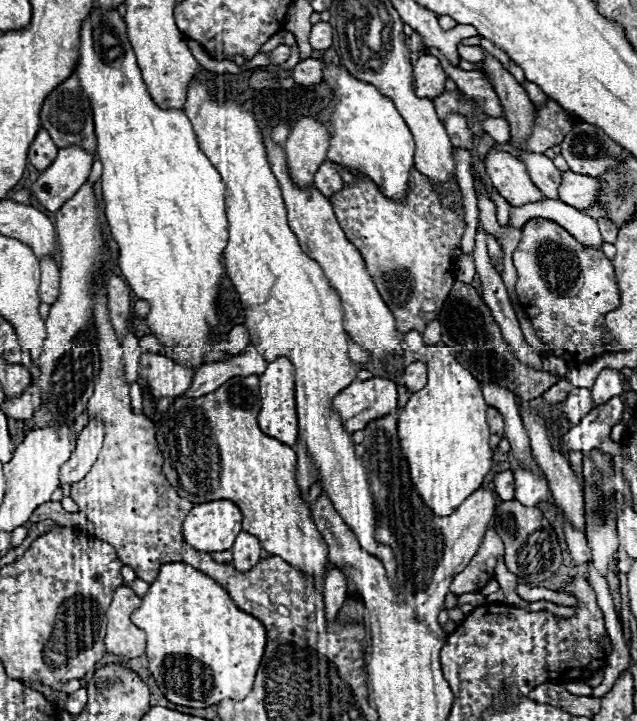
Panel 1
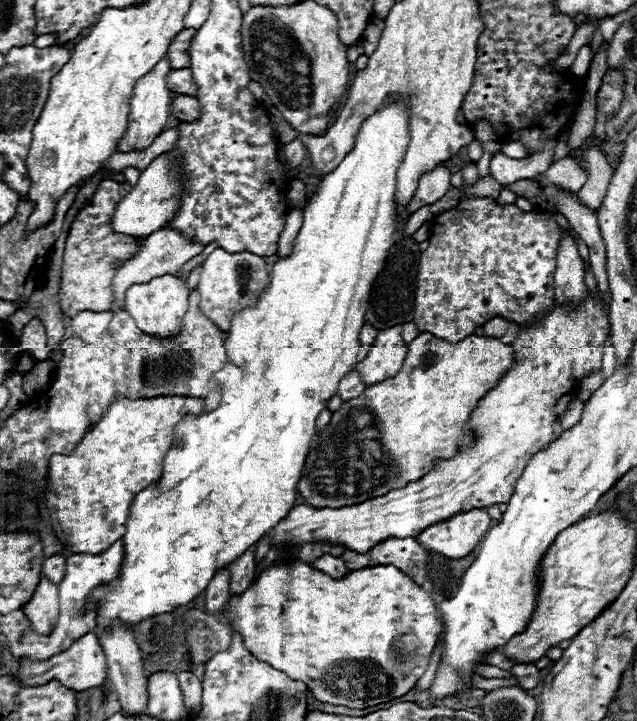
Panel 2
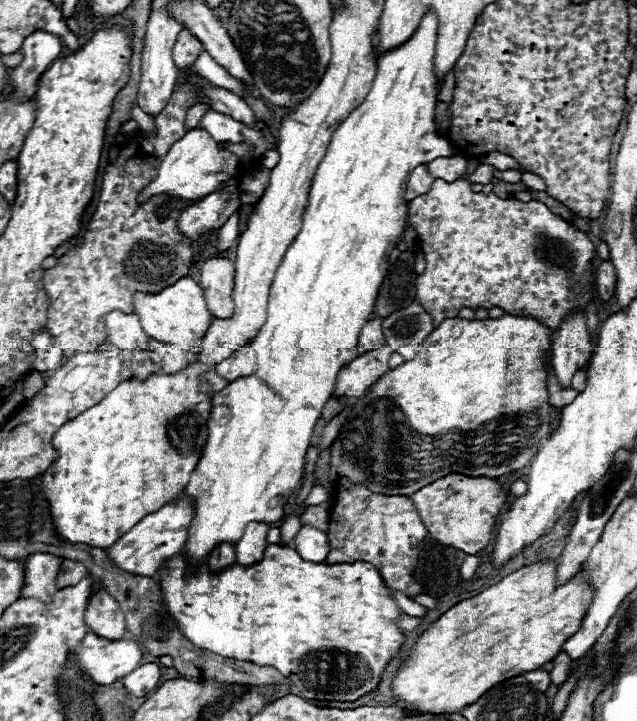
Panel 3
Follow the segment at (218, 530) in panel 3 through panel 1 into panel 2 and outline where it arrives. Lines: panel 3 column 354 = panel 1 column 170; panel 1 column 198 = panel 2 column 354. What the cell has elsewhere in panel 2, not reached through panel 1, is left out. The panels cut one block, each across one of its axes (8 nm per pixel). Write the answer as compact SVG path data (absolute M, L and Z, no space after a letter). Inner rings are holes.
M392 104L386 106L384 110L372 114L368 120L364 120L356 144L352 148L352 152L340 162L340 166L326 174L324 180L316 186L316 190L310 194L308 198L308 206L304 210L304 226L296 238L296 246L292 250L292 256L286 260L278 260L270 272L270 284L264 290L260 302L256 308L252 310L244 310L240 314L234 316L234 324L232 330L228 332L226 338L226 350L228 350L228 362L224 364L222 370L218 370L214 374L218 386L222 388L222 398L216 410L208 412L208 414L200 414L198 418L186 416L176 428L174 428L174 436L178 442L172 444L172 448L168 450L166 458L164 458L164 470L162 470L162 478L156 486L150 486L142 492L136 494L132 506L130 506L130 516L126 520L126 534L120 538L124 544L124 562L120 566L120 574L112 580L112 584L108 586L98 586L90 592L88 604L96 602L100 608L96 612L96 628L100 628L98 632L110 632L110 624L118 618L122 620L126 626L136 626L138 622L152 618L154 614L166 614L176 610L178 606L188 604L192 598L196 598L200 592L206 590L208 582L212 580L212 576L216 574L216 570L224 568L226 564L234 562L238 556L242 556L246 552L246 548L250 548L252 544L256 544L266 530L270 530L272 526L278 524L280 518L284 518L292 508L294 508L294 500L296 500L298 480L306 462L306 456L310 452L310 442L314 438L316 432L316 418L318 414L326 408L326 402L336 394L340 380L346 376L346 372L350 372L358 360L358 334L364 326L364 316L366 316L366 306L368 306L368 298L370 298L370 290L374 284L374 278L378 276L378 270L382 270L386 254L390 250L390 246L394 244L394 230L396 230L396 208L394 208L394 190L396 190L396 170L406 154L408 148L408 112L400 106L400 104Z

